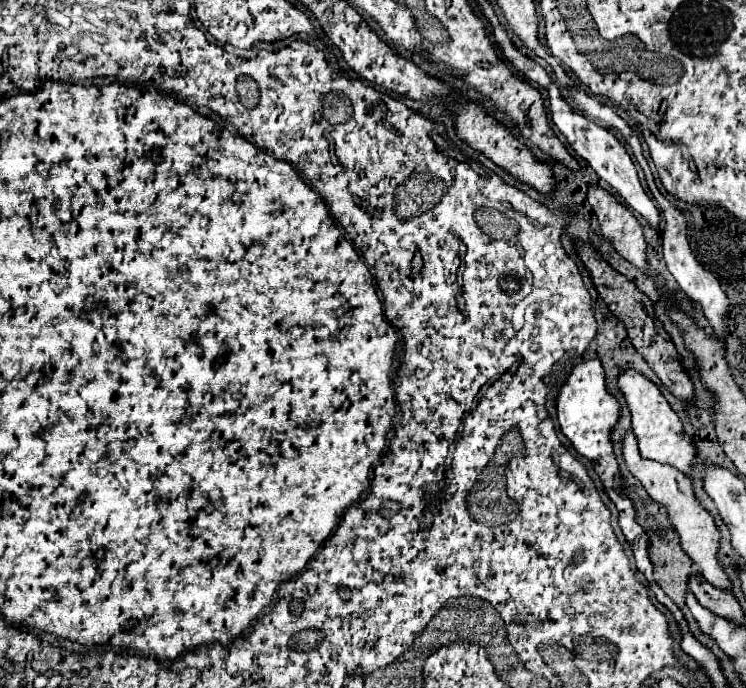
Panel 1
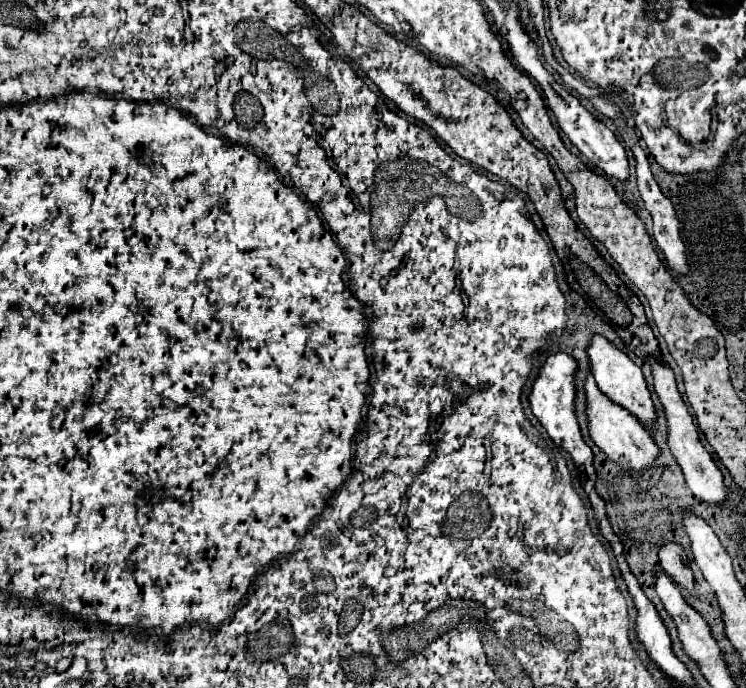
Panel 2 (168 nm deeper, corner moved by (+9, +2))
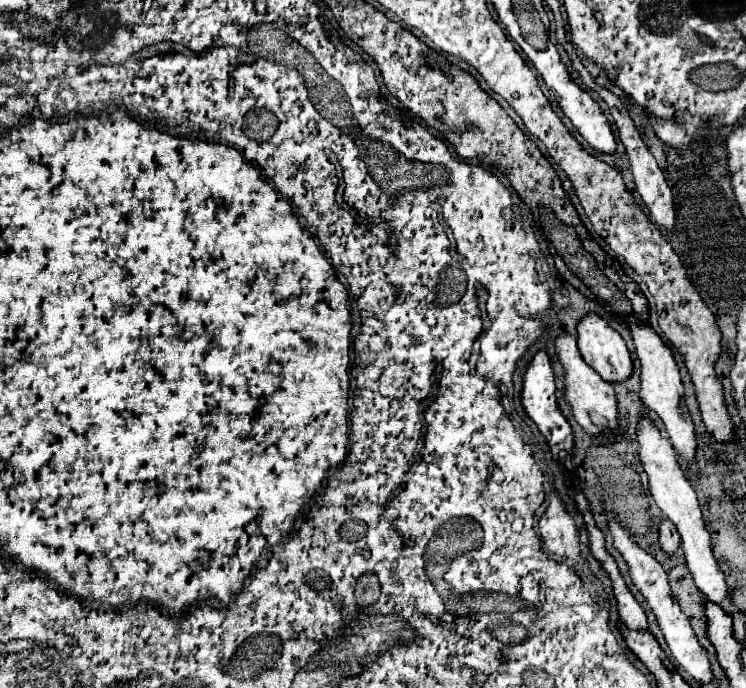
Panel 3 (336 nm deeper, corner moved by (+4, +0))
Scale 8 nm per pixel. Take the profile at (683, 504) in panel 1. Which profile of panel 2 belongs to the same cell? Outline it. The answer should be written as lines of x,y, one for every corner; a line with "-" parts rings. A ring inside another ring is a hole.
588,376
586,382
586,412
588,412
588,430
590,436
594,440
594,444
598,448
602,448
606,452
606,456
620,466
622,470
636,470
642,472
648,468
648,464
654,464
656,458
660,456
660,448
654,444
654,440
648,436
648,432
644,432
644,428
638,424
638,420
634,416
630,416
628,410
620,408
618,404
614,404
612,400
608,400
608,396
604,396
594,378

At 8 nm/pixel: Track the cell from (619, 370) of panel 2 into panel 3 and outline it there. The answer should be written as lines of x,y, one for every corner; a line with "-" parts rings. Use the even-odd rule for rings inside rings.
589,312
577,324
577,346
583,360
607,382
625,382
631,374
631,354
617,330

